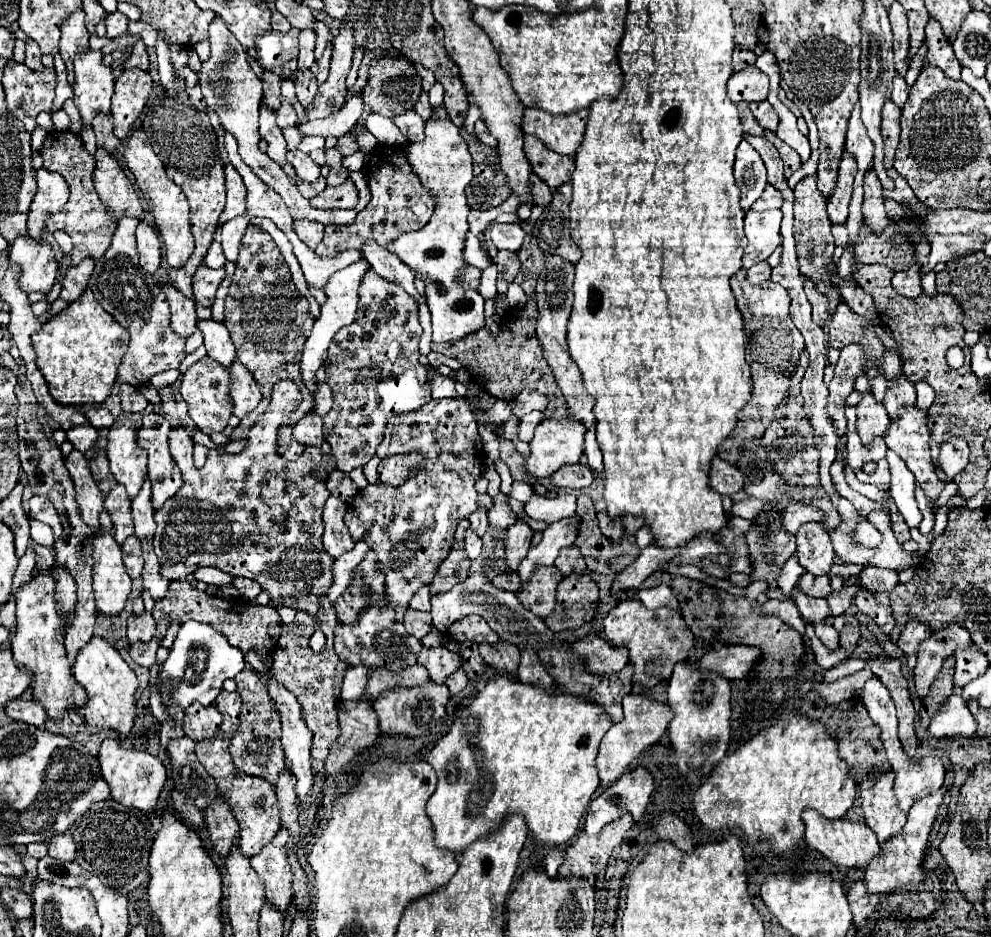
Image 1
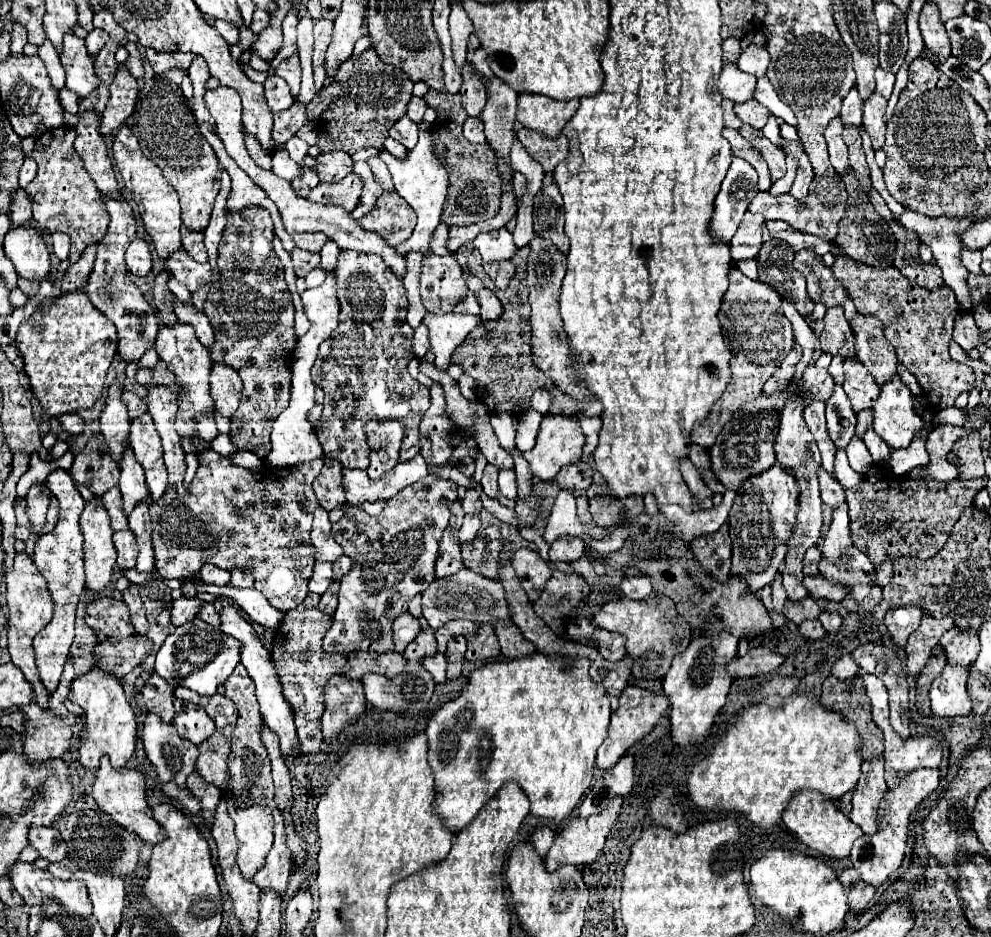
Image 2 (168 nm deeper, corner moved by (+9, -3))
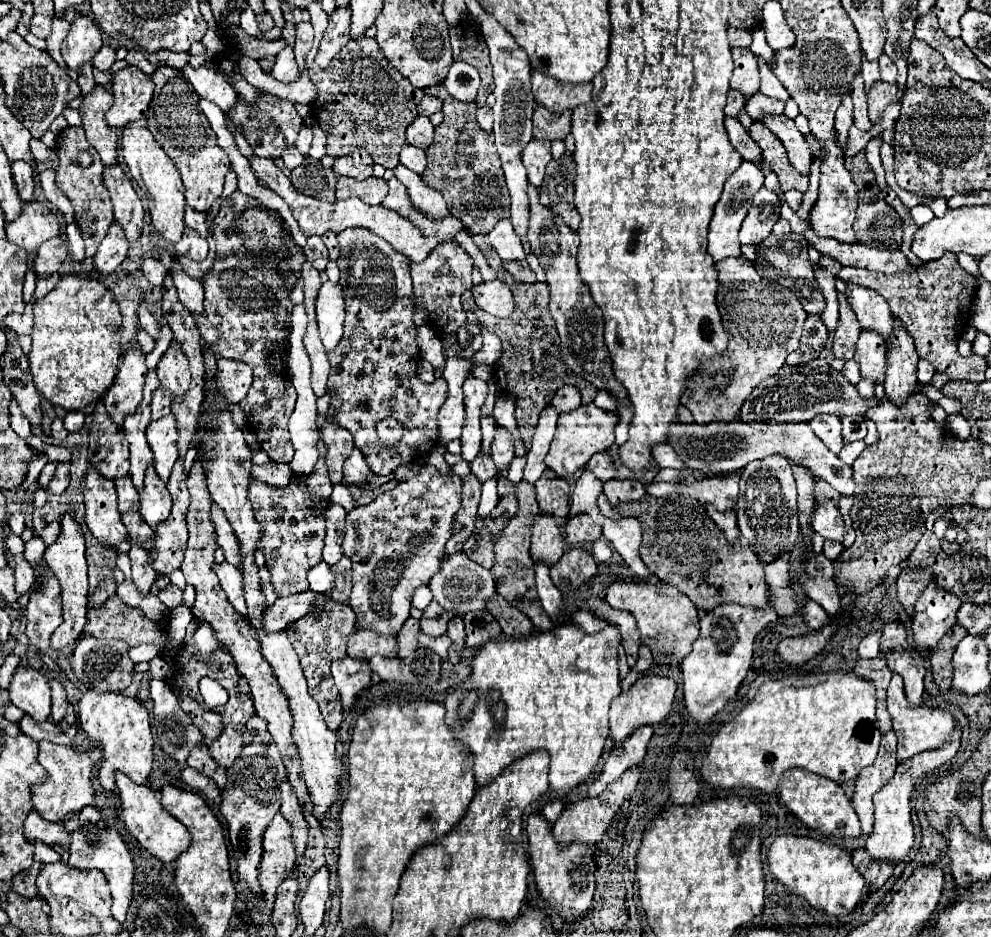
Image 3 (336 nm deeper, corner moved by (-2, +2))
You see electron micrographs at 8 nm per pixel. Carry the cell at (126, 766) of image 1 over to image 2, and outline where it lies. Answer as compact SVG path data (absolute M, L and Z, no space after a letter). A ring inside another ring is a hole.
M103 757L101 765L95 773L95 785L93 785L93 799L97 801L99 809L103 809L105 813L109 813L113 817L113 821L121 827L125 827L127 831L135 833L143 843L149 845L157 845L161 839L165 839L165 831L163 827L147 815L147 799L145 799L145 779L139 771L135 769L113 769L109 759Z

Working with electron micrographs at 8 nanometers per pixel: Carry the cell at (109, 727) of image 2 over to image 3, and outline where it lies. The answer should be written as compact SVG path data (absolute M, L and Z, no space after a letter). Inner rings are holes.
M88 690L86 694L82 694L78 702L78 714L80 714L80 726L88 734L88 740L92 740L102 748L102 760L98 762L100 784L106 790L116 790L114 784L116 770L130 776L136 784L146 784L154 760L152 754L154 740L152 740L148 710L134 698L128 698L118 692Z

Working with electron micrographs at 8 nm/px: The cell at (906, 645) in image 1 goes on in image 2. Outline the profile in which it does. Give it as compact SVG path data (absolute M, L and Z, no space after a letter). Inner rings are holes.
M895 607L885 613L885 625L901 649L905 647L907 637L919 627L921 615L919 607Z

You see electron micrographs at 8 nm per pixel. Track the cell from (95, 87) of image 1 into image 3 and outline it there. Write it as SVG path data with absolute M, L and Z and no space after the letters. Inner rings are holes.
M76 16L62 44L62 58L70 70L80 72L84 64L92 64L94 54L102 46L102 32L88 16Z

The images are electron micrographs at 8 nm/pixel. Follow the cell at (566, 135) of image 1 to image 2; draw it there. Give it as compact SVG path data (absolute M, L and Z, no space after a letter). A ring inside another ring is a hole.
M519 95L519 109L517 109L517 123L521 127L539 131L549 139L559 137L563 125L573 117L579 107L579 99L571 101L553 101L541 95Z

